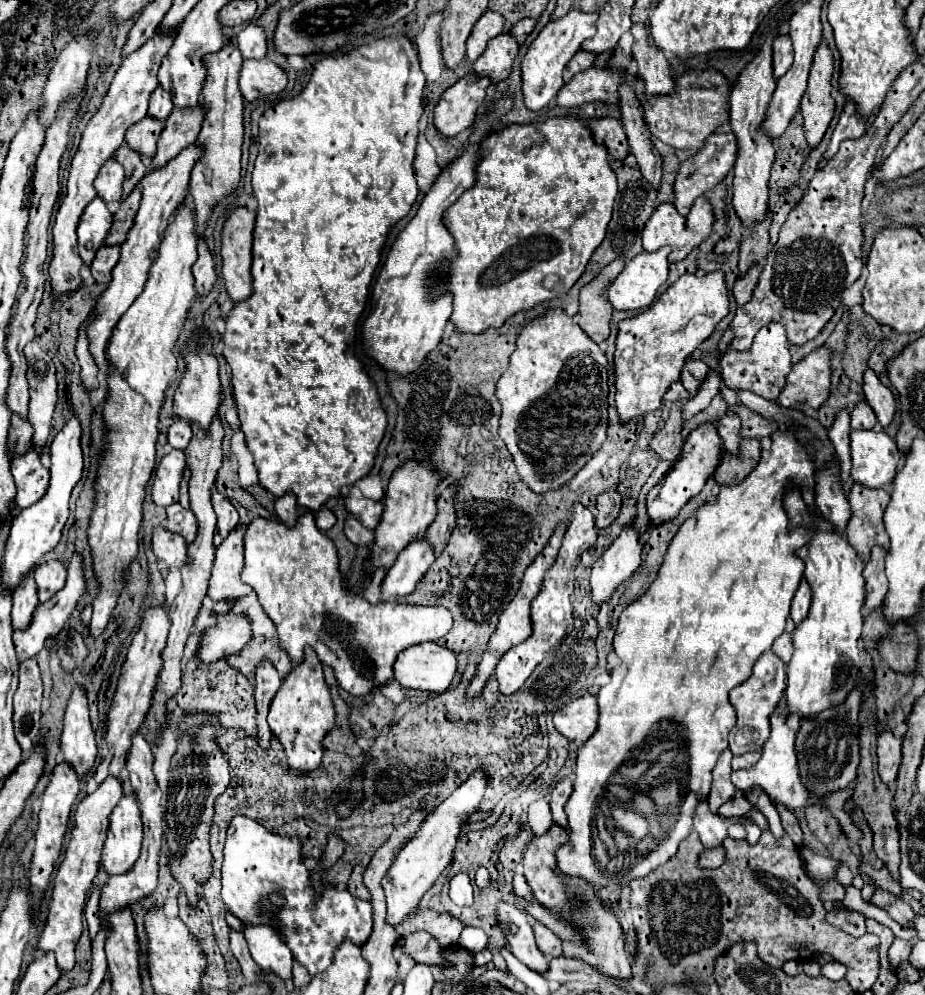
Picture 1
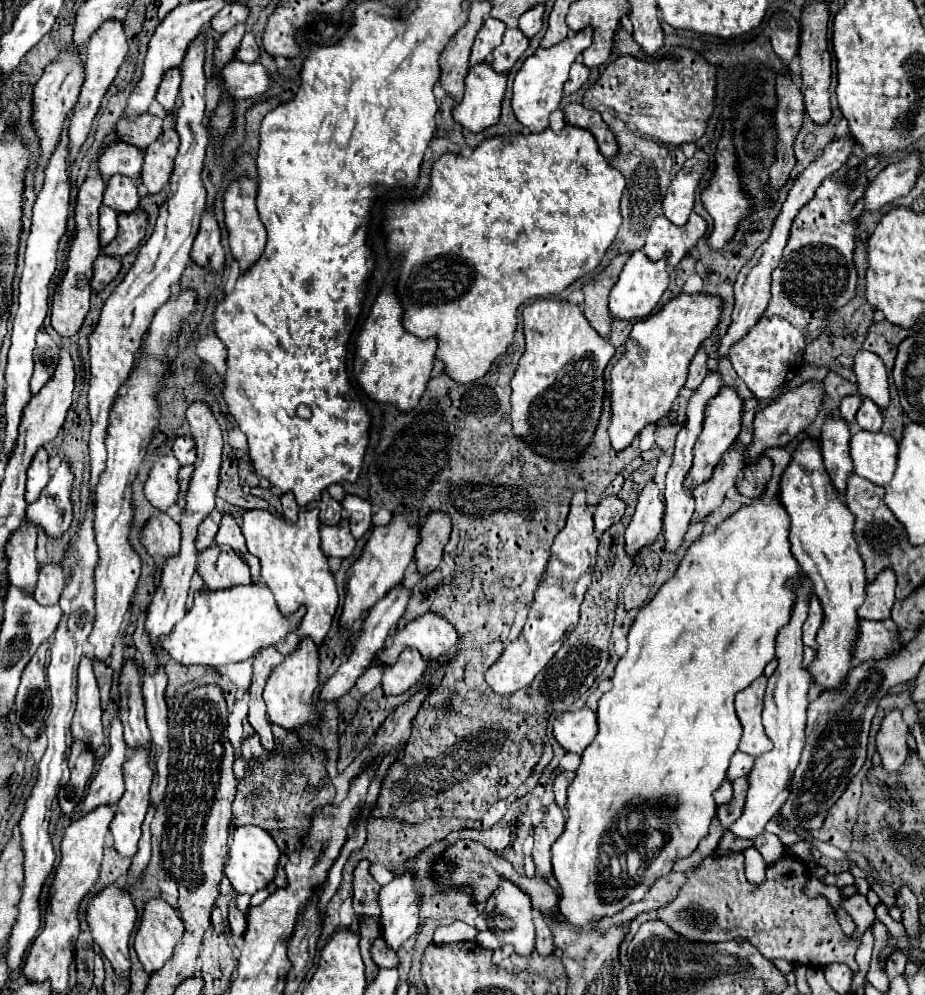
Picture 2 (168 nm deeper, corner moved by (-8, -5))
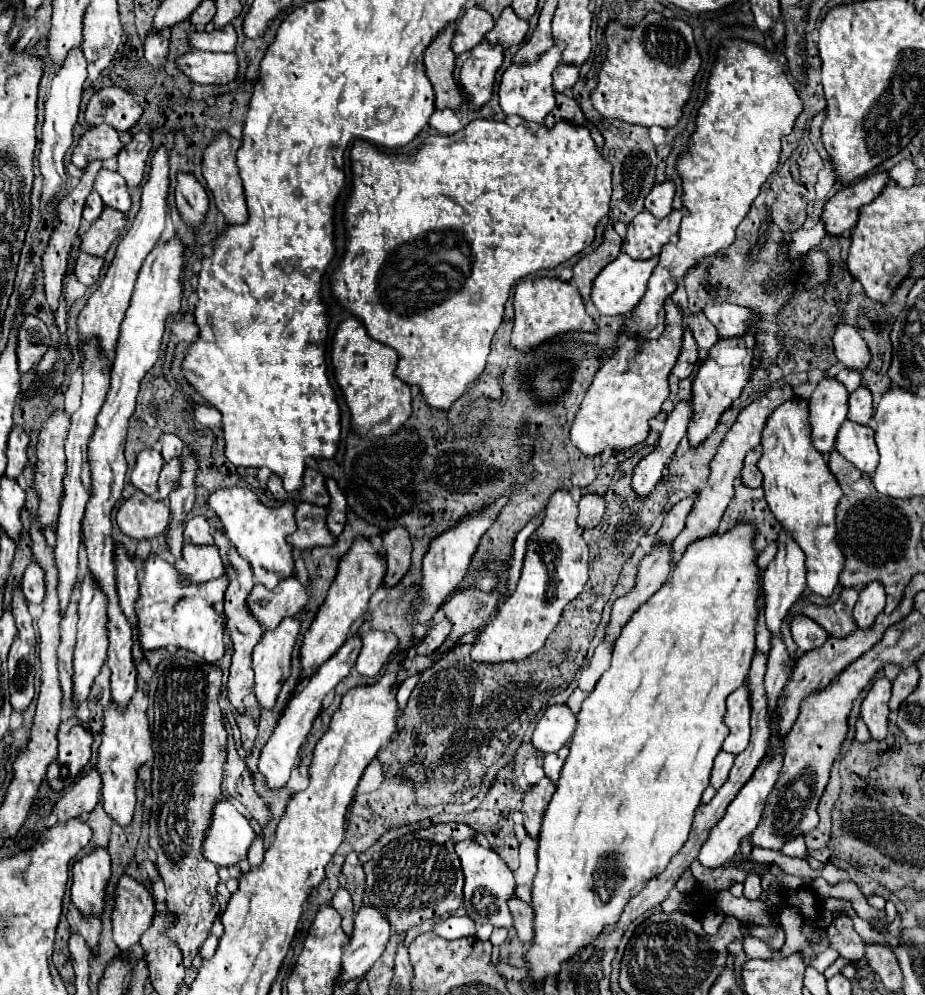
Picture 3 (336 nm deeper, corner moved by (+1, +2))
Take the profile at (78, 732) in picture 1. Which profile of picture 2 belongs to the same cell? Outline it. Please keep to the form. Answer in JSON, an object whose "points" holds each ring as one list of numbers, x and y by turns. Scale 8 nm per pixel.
{"points":[[85,655,79,663,79,685,77,685,77,709,71,721,71,735,75,741,87,743,89,751,97,753,103,747,103,725,101,725,101,705,99,687,93,675,91,659]]}

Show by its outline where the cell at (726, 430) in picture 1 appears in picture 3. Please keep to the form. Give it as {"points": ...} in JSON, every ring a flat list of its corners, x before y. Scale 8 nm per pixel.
{"points":[[684,498,666,514,662,528,656,532,656,544,670,544,682,532,682,528,686,526,686,516,692,510,692,504,692,498]]}

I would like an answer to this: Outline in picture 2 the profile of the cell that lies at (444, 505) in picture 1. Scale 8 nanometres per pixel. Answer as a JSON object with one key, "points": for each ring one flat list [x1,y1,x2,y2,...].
{"points":[[433,511,427,515,421,527,421,543,417,545,417,551,415,551,417,571,421,575,427,575,433,569,437,569,437,565,441,563,445,545,449,541,449,533,451,533,451,521,447,513]]}

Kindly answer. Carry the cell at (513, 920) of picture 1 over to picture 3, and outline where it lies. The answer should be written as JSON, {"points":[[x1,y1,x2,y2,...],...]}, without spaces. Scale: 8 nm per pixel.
{"points":[[460,840,460,842,456,842,454,850,462,862,462,872,466,876,466,882,464,882,466,914,476,924,490,922,496,928,512,928,512,914,510,914,506,902,514,894,516,884,514,884,514,876,512,876,508,864,492,848,484,848,476,840]]}

